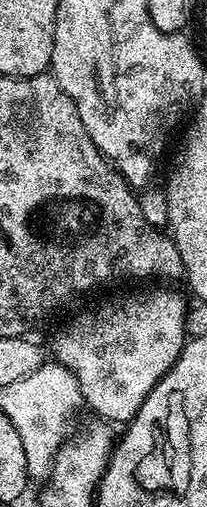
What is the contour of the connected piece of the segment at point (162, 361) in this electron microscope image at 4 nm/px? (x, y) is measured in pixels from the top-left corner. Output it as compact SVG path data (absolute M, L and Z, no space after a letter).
M156 287L145 293L136 293L133 297L124 297L113 305L104 305L93 313L80 313L56 337L50 353L57 362L65 365L78 379L87 408L97 413L97 418L105 422L121 421L127 423L136 416L142 407L146 395L174 367L178 355L184 350L184 324L188 321L188 305L176 287Z

